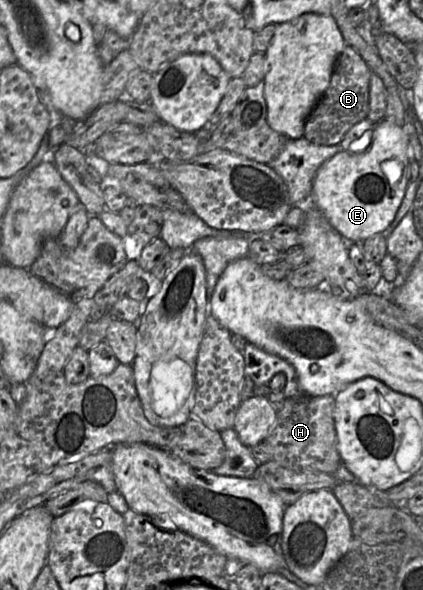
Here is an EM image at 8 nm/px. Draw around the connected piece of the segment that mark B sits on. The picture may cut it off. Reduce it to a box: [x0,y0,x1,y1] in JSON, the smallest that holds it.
[303,43,371,145]

